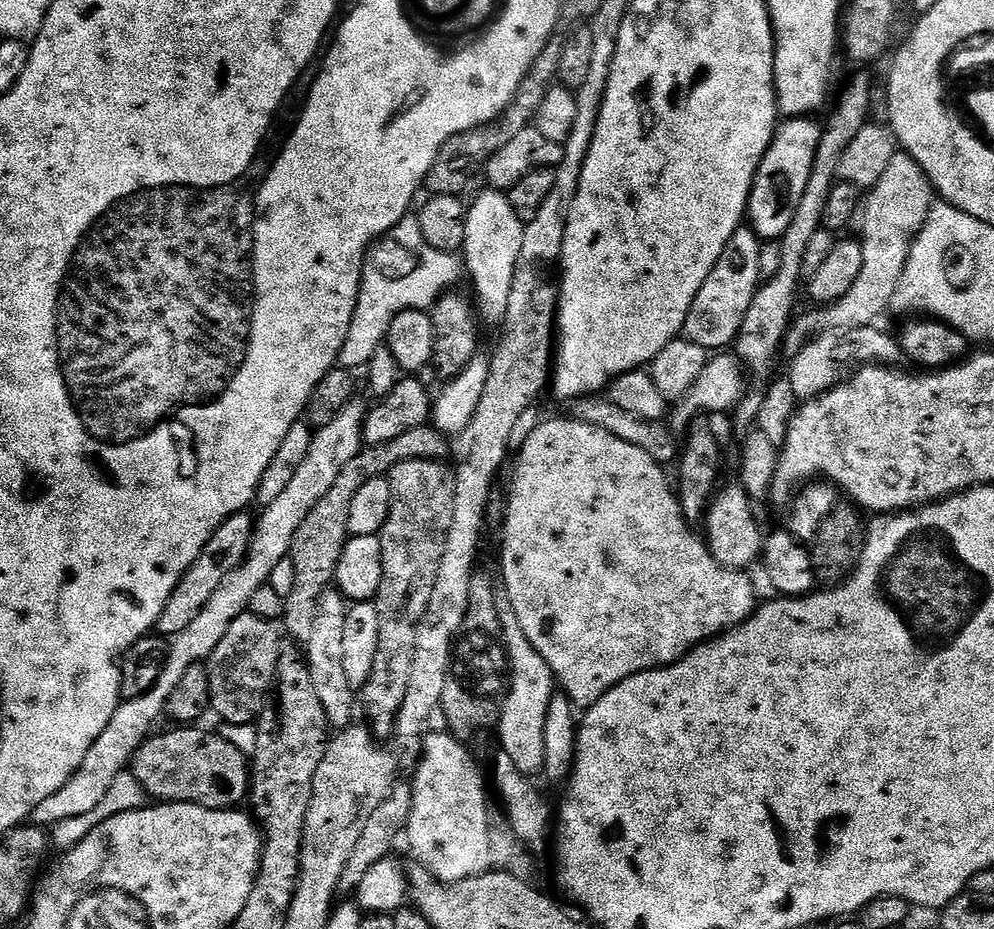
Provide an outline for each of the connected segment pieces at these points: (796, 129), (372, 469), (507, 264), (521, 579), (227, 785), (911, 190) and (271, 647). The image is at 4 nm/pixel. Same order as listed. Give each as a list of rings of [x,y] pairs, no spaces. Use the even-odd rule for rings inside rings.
[[[805,116],[783,121],[773,133],[771,145],[760,162],[748,198],[747,215],[752,230],[763,241],[777,241],[783,236],[806,190],[822,129],[812,120]]]
[[[424,425],[399,435],[386,444],[366,446],[354,456],[349,463],[338,474],[334,486],[330,488],[330,494],[322,502],[318,502],[314,510],[307,515],[305,522],[298,528],[294,542],[289,552],[290,564],[294,566],[294,580],[290,594],[285,597],[285,610],[282,617],[291,641],[298,644],[307,644],[313,631],[314,618],[319,608],[322,596],[329,589],[335,579],[337,566],[340,564],[341,556],[347,549],[350,538],[349,520],[350,509],[357,494],[366,482],[372,481],[378,476],[387,475],[391,470],[394,458],[404,458],[409,455],[408,448],[442,448],[447,439],[436,428]]]
[[[489,188],[483,191],[472,204],[469,203],[465,213],[462,260],[467,275],[469,272],[472,278],[476,292],[474,304],[481,321],[497,325],[503,321],[506,307],[509,305],[517,258],[523,255],[521,248],[524,222],[517,218],[503,191]]]
[[[567,418],[567,420],[548,420],[545,424],[540,424],[528,437],[524,440],[524,445],[520,448],[520,457],[516,460],[516,469],[512,472],[512,489],[508,492],[508,509],[504,512],[504,545],[501,546],[502,552],[500,556],[500,570],[504,574],[504,592],[508,595],[507,607],[518,618],[518,624],[522,626],[522,630],[526,634],[526,638],[530,642],[530,646],[534,646],[534,650],[538,650],[538,654],[542,654],[542,658],[546,662],[546,666],[550,666],[555,683],[566,693],[573,705],[577,709],[587,710],[593,708],[601,698],[607,694],[614,686],[618,686],[626,678],[630,678],[639,672],[649,672],[651,668],[667,668],[670,664],[676,664],[687,652],[692,651],[697,644],[703,644],[705,640],[713,639],[720,635],[721,632],[735,628],[742,621],[748,619],[758,607],[758,599],[756,600],[756,588],[752,585],[752,580],[748,577],[749,573],[744,570],[735,570],[733,568],[723,568],[714,557],[710,554],[707,543],[700,542],[696,544],[696,540],[692,536],[688,536],[688,528],[690,528],[689,520],[684,516],[683,510],[680,509],[680,497],[668,485],[668,476],[661,464],[650,458],[650,454],[645,450],[639,449],[630,442],[624,442],[618,437],[610,435],[606,430],[599,429],[598,426],[588,425],[584,421]]]
[[[180,726],[177,727],[172,732],[166,732],[164,734],[154,734],[147,738],[147,740],[144,740],[142,746],[139,747],[139,749],[135,752],[135,754],[132,756],[132,763],[130,765],[130,771],[133,777],[133,780],[141,786],[142,789],[144,789],[145,793],[155,801],[158,801],[159,803],[170,803],[170,804],[194,804],[194,805],[200,805],[204,809],[218,809],[220,811],[231,811],[232,809],[235,809],[243,799],[244,801],[247,799],[247,796],[249,795],[250,789],[251,789],[251,783],[252,783],[252,775],[251,775],[251,769],[250,769],[250,762],[247,758],[247,755],[238,750],[236,746],[234,746],[233,743],[228,741],[227,737],[221,736],[218,737],[206,730],[200,730],[198,729],[198,726]]]
[[[897,154],[886,167],[885,173],[867,193],[868,205],[863,205],[864,231],[862,233],[862,274],[858,282],[834,303],[830,309],[830,330],[846,332],[856,327],[875,325],[879,316],[889,311],[894,290],[906,266],[908,252],[920,228],[926,222],[928,211],[934,203],[934,189],[920,164],[907,154]],[[872,252],[880,252],[880,260],[872,260]]]
[[[251,612],[244,613],[230,624],[225,637],[222,638],[206,661],[211,711],[216,712],[226,722],[225,725],[229,727],[253,725],[269,703],[282,647],[282,639],[280,640],[279,634],[272,628],[275,627],[262,617],[255,616]]]

